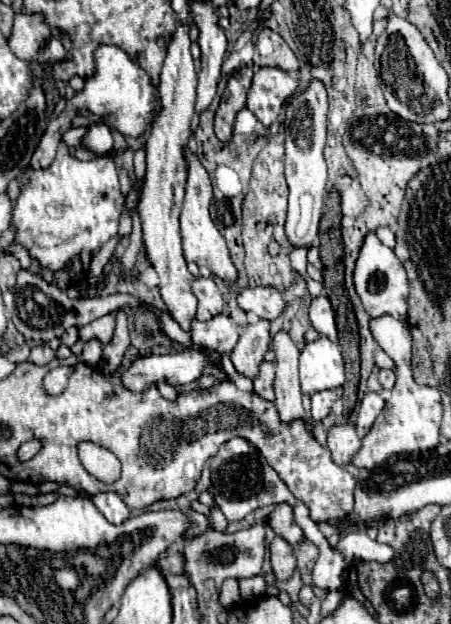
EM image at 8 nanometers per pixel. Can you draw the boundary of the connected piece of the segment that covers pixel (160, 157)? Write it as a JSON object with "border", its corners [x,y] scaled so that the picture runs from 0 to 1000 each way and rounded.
{"border":[[[395,37],[381,66],[373,69],[373,88],[364,95],[355,136],[350,136],[350,181],[341,188],[324,229],[324,290],[315,303],[315,322],[306,329],[324,405],[355,444],[359,479],[368,482],[377,505],[395,514],[395,521],[408,530],[421,530],[421,518],[435,505],[435,489],[439,489],[430,470],[421,466],[421,454],[430,444],[412,431],[412,415],[404,409],[404,386],[399,386],[399,357],[395,357],[404,319],[408,319],[408,296],[417,284],[412,239],[426,223],[426,188],[430,188],[435,133],[439,133],[417,50],[421,40]]]}

